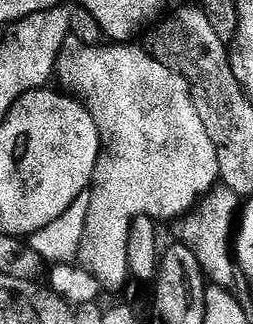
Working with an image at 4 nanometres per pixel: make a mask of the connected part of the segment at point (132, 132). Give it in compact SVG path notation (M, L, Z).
M79 43L65 44L60 54L56 57L55 80L60 80L59 88L65 94L71 95L84 106L87 113L94 119L94 123L100 132L100 158L96 164L96 174L92 177L90 186L90 205L89 214L86 215L85 233L82 235L81 247L78 256L78 265L90 273L100 284L101 290L105 294L116 293L127 282L130 277L126 272L126 245L127 235L130 233L130 225L132 221L140 216L148 216L156 223L162 221L175 222L177 219L183 218L196 204L201 201L212 188L220 181L218 157L215 154L215 147L210 141L210 137L206 135L202 122L195 114L191 99L188 93L187 83L174 71L163 66L162 63L156 62L154 58L149 57L147 52L136 43L101 43L99 45L81 45Z

